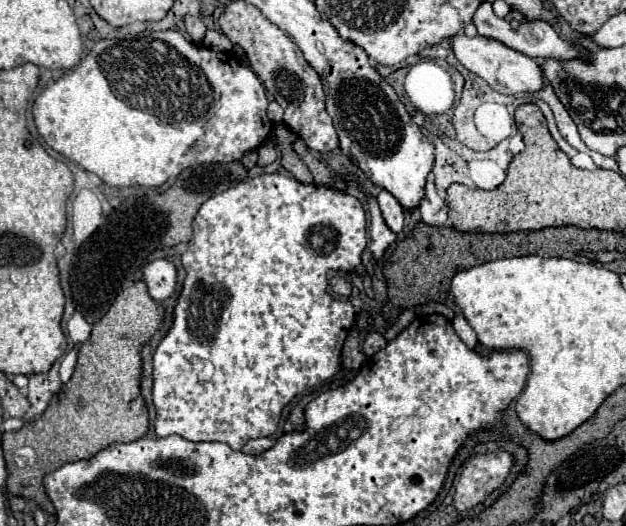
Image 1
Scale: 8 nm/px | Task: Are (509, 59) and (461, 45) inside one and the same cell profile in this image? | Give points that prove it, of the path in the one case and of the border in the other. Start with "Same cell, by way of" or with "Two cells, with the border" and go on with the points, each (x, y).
Same cell, by way of (499, 53)

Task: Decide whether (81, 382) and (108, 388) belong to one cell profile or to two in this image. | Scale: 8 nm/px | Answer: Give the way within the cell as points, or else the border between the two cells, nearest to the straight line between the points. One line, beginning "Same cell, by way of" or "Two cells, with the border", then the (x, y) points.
Same cell, by way of (94, 386)

